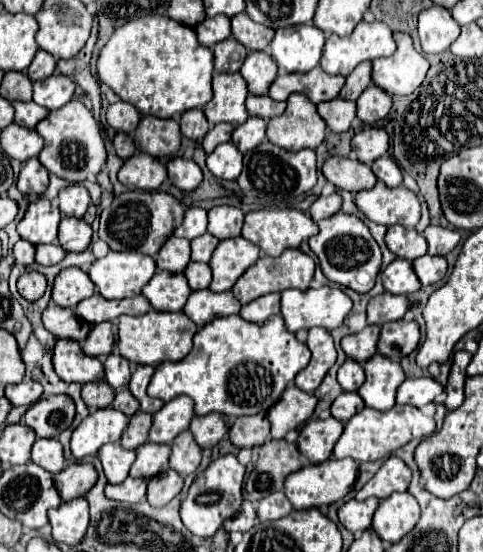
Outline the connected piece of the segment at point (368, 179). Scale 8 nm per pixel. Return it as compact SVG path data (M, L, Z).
M340 156L328 158L322 166L322 174L338 190L348 190L348 192L368 190L368 188L374 188L374 184L376 184L376 176L370 170L370 166L366 166L358 160L340 158Z

